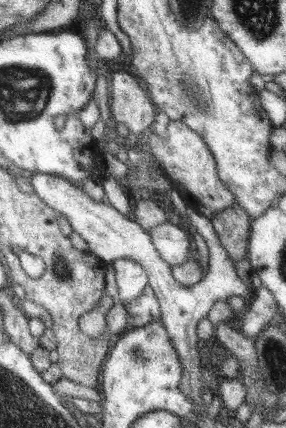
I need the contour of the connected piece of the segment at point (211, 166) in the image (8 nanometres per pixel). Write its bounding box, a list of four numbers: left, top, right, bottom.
[148,120,236,219]

